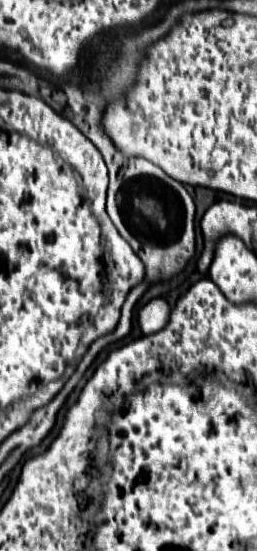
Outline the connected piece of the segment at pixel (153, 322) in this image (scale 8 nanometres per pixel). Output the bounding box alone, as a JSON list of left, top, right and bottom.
[139,299,171,335]

